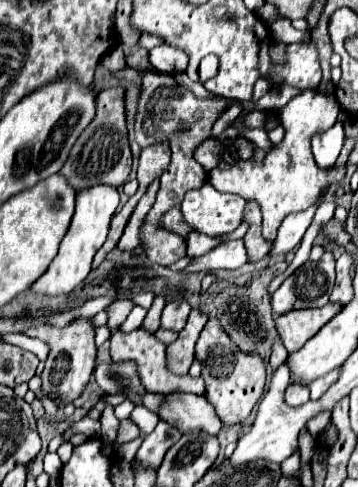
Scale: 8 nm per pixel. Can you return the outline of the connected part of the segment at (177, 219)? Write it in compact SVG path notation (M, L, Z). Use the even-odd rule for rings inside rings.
M174 206L172 210L166 212L166 214L162 216L160 224L162 224L163 228L174 230L174 232L178 232L178 234L182 234L182 236L186 236L186 234L192 230L192 228L184 222L182 212L180 212L180 208L178 208L178 206Z

